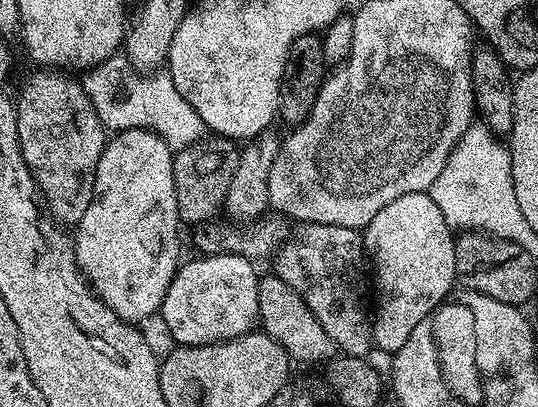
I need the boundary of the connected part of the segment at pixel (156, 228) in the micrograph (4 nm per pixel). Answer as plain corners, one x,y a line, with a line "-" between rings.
152,128
125,129
118,137
110,136
106,140
105,150
99,159
99,167
95,171
95,187
93,188
91,207
87,207
87,215
83,215
83,219
75,227
77,265
80,267
82,275
89,282
97,298
103,303
107,303
107,307
111,307
111,311
115,311
115,315
119,315
130,323
142,323
141,321
147,320
152,313
154,316
160,310
163,299
167,295
167,287
171,283
173,276
177,274
177,266
179,264
177,256
181,253
181,241
177,238
179,218
177,216
175,179
173,178
173,154
174,150
170,149
167,142

